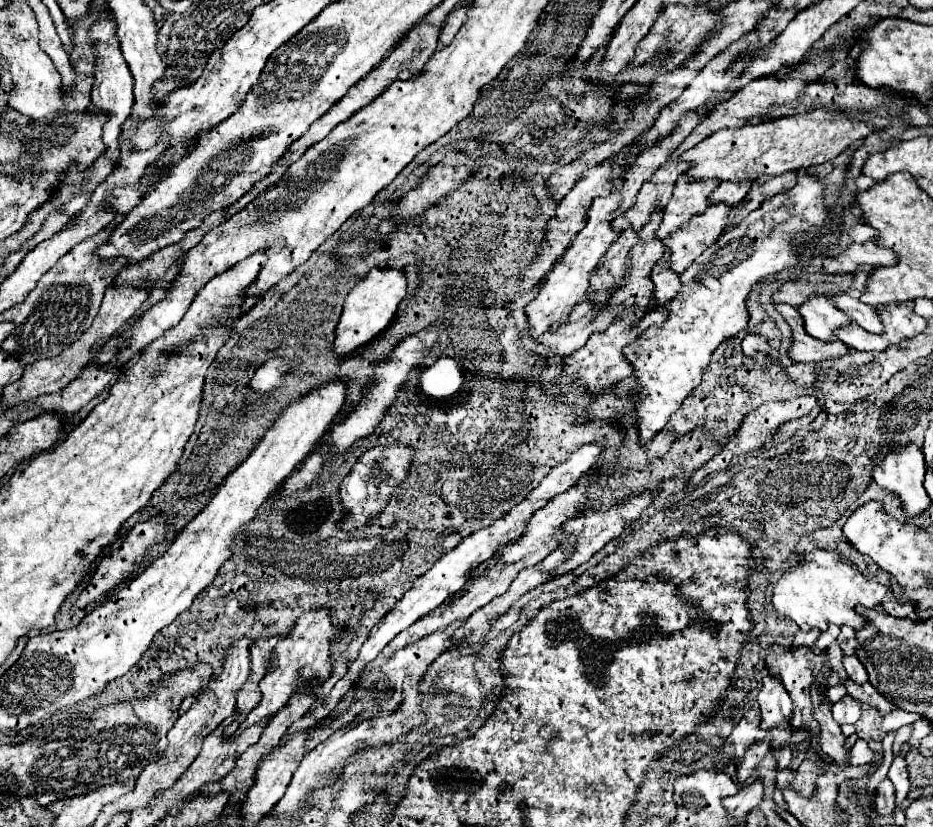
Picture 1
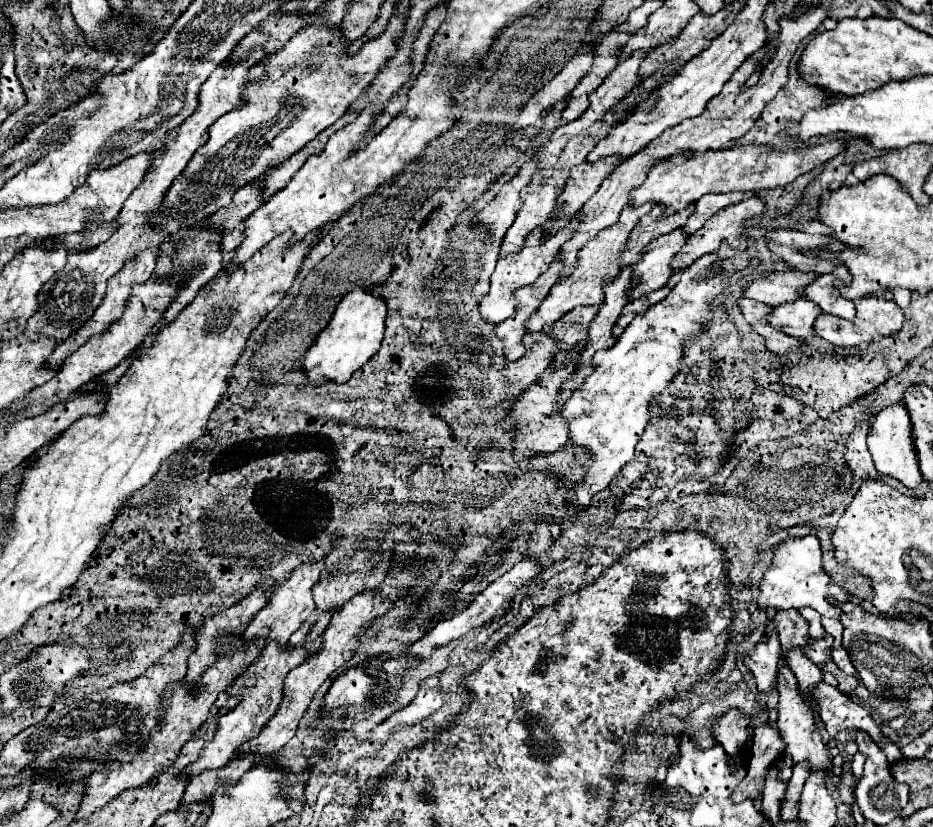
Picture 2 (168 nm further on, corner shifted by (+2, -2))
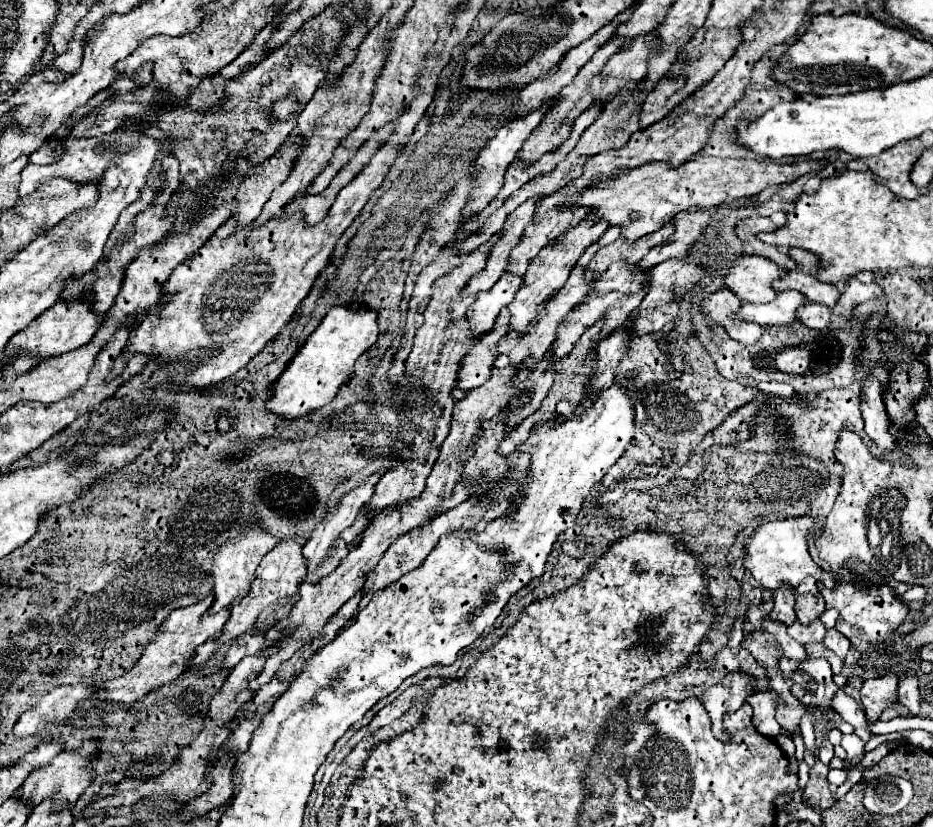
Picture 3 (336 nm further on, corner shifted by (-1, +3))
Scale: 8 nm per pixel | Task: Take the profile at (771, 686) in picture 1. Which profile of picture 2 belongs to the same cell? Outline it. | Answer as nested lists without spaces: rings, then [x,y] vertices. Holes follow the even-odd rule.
[[[778,635],[762,637],[762,641],[744,657],[746,667],[752,671],[760,693],[770,693],[776,689],[776,673],[780,671],[780,643]]]

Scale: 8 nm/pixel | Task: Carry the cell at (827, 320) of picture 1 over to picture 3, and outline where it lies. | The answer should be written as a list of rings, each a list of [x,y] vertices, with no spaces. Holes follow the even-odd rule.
[[[795,290],[777,292],[775,302],[769,304],[741,304],[741,308],[731,314],[731,318],[745,320],[745,322],[757,322],[761,326],[781,326],[791,324],[797,320],[797,308],[805,302],[805,296]]]

